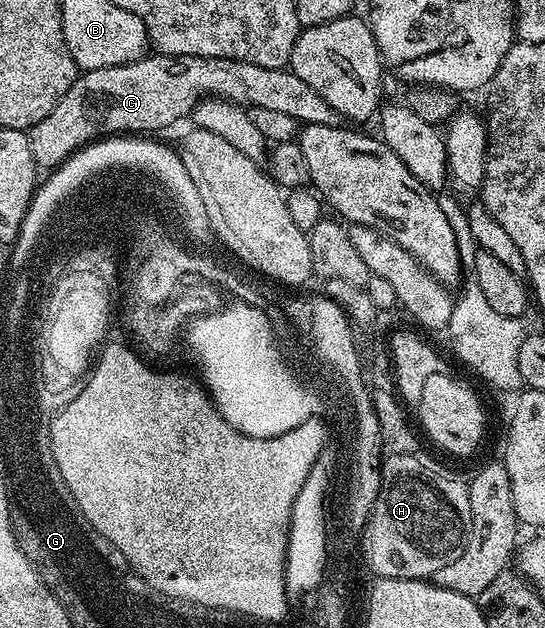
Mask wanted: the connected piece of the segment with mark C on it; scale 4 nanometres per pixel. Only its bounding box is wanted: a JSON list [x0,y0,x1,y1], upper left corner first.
[28,54,344,170]

